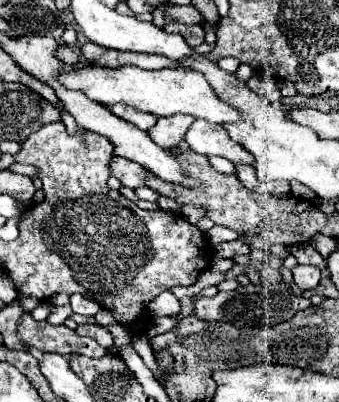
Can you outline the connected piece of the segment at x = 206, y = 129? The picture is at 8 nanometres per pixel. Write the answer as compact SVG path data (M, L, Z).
M196 120L188 128L184 140L194 152L202 156L216 154L228 158L232 164L254 164L254 156L250 152L240 148L240 144L236 144L222 126L216 126L208 120Z

